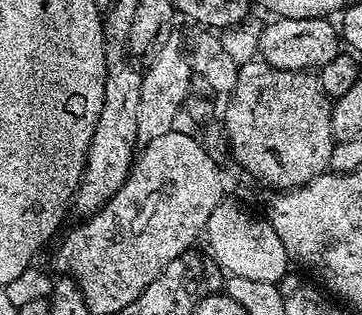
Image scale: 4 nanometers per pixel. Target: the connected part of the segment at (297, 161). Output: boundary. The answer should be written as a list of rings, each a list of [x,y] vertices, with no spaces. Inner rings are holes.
[[[260,59],[251,60],[242,64],[236,70],[237,86],[233,92],[228,94],[225,105],[225,133],[229,136],[229,149],[233,152],[233,157],[250,173],[253,177],[258,177],[265,185],[270,185],[273,191],[288,191],[290,189],[299,189],[302,185],[309,184],[310,181],[320,177],[322,173],[329,169],[329,160],[331,151],[335,144],[335,138],[331,127],[331,117],[333,115],[334,102],[325,94],[323,83],[316,72],[300,69],[299,71],[287,71],[279,67],[271,67],[266,61]]]

